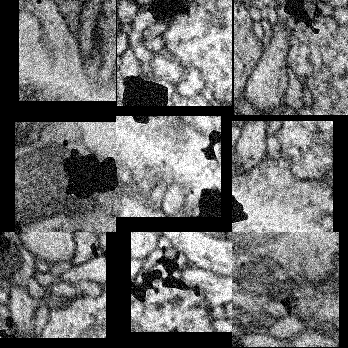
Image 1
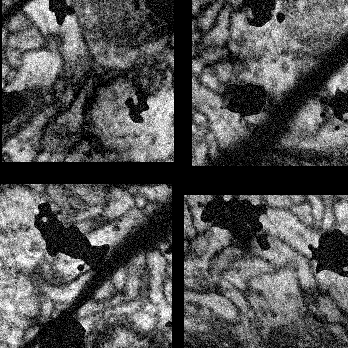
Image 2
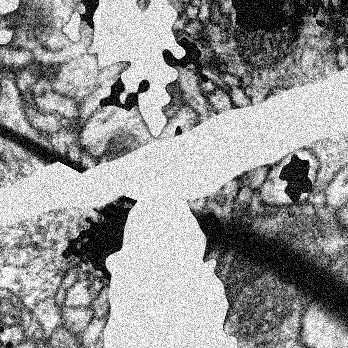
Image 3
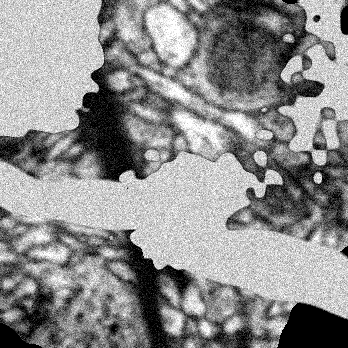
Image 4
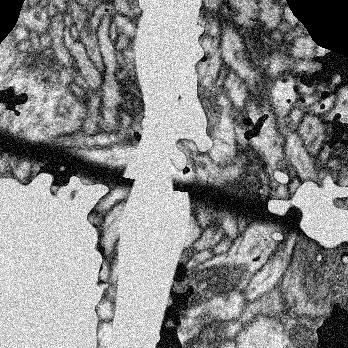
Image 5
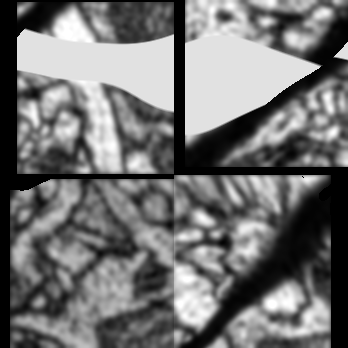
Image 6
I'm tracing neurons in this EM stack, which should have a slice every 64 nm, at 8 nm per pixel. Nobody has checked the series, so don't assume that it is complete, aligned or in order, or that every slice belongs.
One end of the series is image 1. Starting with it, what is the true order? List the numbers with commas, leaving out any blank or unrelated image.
1, 6, 2, 5, 4, 3

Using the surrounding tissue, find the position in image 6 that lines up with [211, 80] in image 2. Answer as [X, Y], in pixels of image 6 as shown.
[192, 262]

